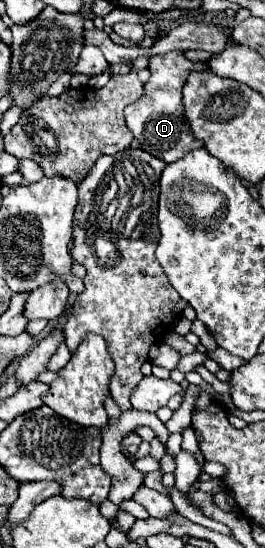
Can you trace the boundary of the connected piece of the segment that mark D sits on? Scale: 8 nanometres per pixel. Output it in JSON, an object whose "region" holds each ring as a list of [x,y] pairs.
{"region":[[[171,50],[171,52],[157,54],[151,58],[151,64],[149,64],[151,78],[143,84],[145,86],[143,96],[125,108],[127,126],[145,152],[169,164],[183,158],[187,152],[203,146],[203,142],[193,136],[187,124],[185,110],[181,104],[181,90],[191,72],[203,72],[207,66],[209,66],[207,62],[187,60],[183,50]]]}

